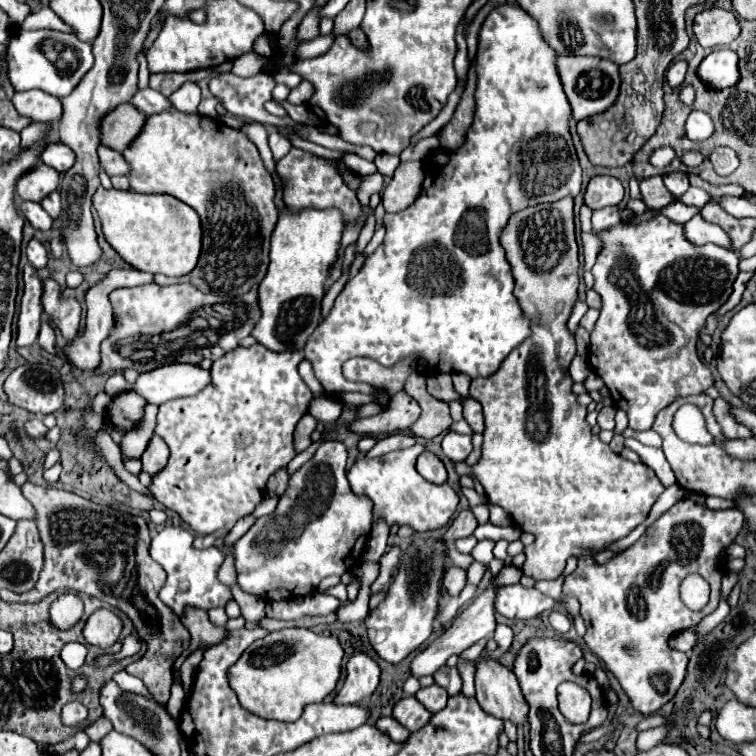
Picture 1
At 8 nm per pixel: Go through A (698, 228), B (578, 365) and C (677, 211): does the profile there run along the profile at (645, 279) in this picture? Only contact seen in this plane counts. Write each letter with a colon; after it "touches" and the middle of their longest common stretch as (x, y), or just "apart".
A: touches (694, 242)
B: touches (590, 363)
C: touches (671, 219)

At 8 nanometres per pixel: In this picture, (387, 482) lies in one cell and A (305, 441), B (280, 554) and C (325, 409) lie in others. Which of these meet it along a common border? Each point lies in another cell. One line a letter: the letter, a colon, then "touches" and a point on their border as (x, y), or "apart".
A: apart
B: touches (361, 495)
C: apart

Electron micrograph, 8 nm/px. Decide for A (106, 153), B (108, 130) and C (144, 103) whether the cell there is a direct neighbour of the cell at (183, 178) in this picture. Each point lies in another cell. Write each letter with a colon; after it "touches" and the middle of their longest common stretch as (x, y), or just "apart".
A: touches (127, 162)
B: touches (137, 135)
C: touches (159, 112)

